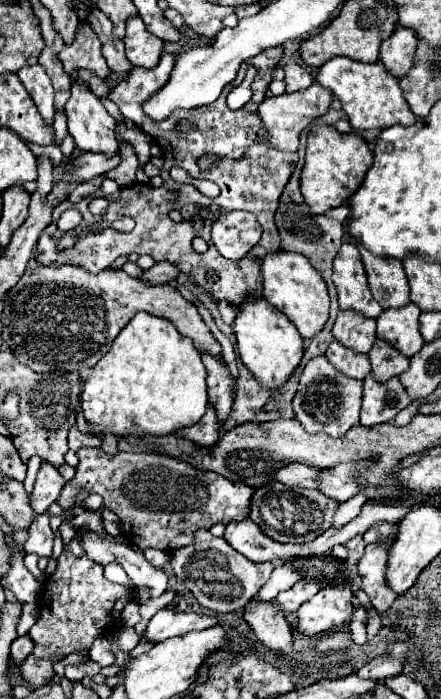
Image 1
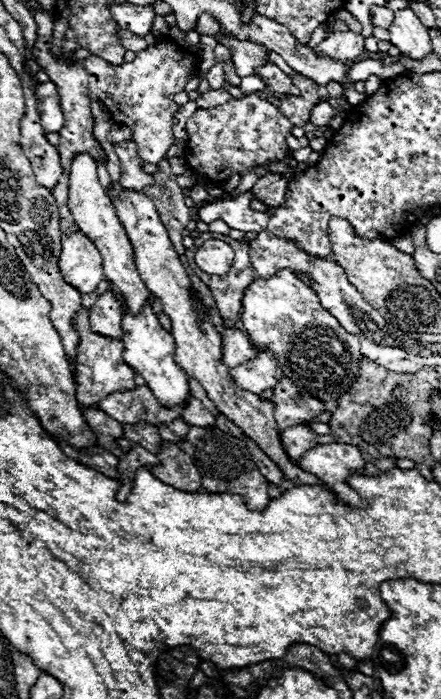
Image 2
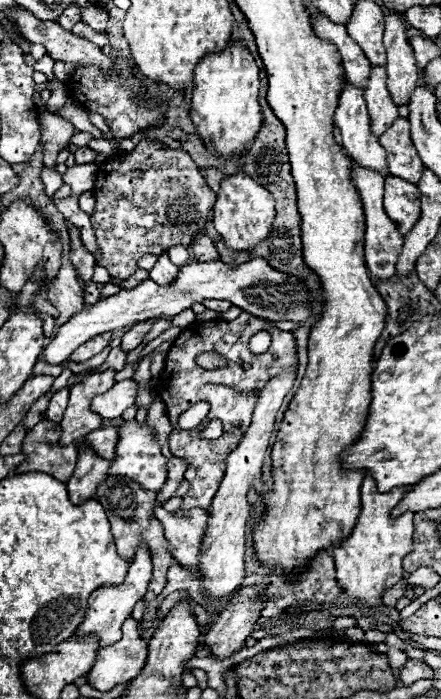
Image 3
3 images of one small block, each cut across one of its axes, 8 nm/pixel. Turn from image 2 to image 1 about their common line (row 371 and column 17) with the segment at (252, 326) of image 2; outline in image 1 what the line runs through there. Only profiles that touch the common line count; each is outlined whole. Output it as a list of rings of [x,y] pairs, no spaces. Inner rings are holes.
[[[74,264],[38,266],[24,272],[20,282],[4,296],[2,340],[24,366],[36,372],[88,372],[140,310],[172,320],[184,336],[194,340],[200,352],[206,350],[220,356],[220,344],[200,318],[196,306],[170,284],[152,286],[146,280],[128,276],[124,270],[112,268],[92,274]]]

